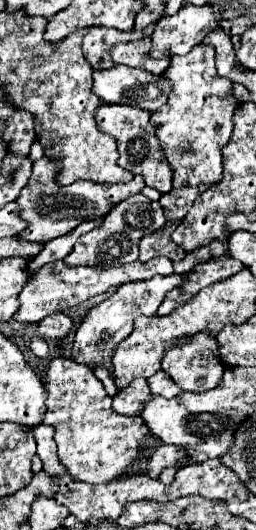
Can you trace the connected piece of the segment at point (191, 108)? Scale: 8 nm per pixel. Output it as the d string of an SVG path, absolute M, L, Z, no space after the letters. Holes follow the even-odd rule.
M200 44L184 56L172 56L170 66L164 72L164 78L172 82L172 92L168 96L168 102L160 106L150 120L156 124L156 136L160 140L162 152L166 154L166 160L174 170L174 188L160 198L160 204L168 218L166 226L156 234L142 238L140 242L142 262L154 256L166 256L172 262L178 262L186 256L186 252L178 244L174 244L170 236L176 230L178 222L182 222L182 218L188 214L194 198L198 198L202 190L214 186L214 182L222 180L220 150L230 140L233 129L228 126L228 120L232 120L239 102L232 92L232 82L224 82L224 78L216 74L214 56L216 54L212 46ZM216 78L220 78L220 86L216 86Z

